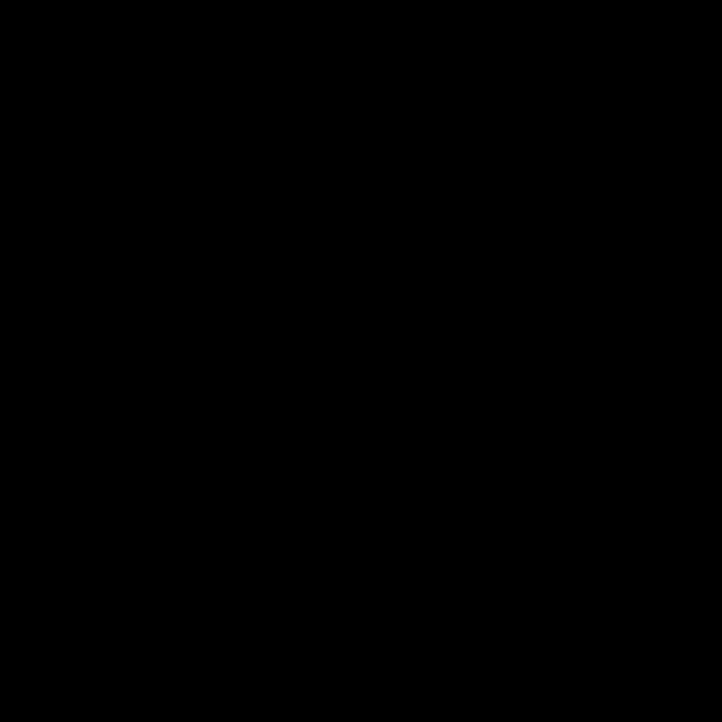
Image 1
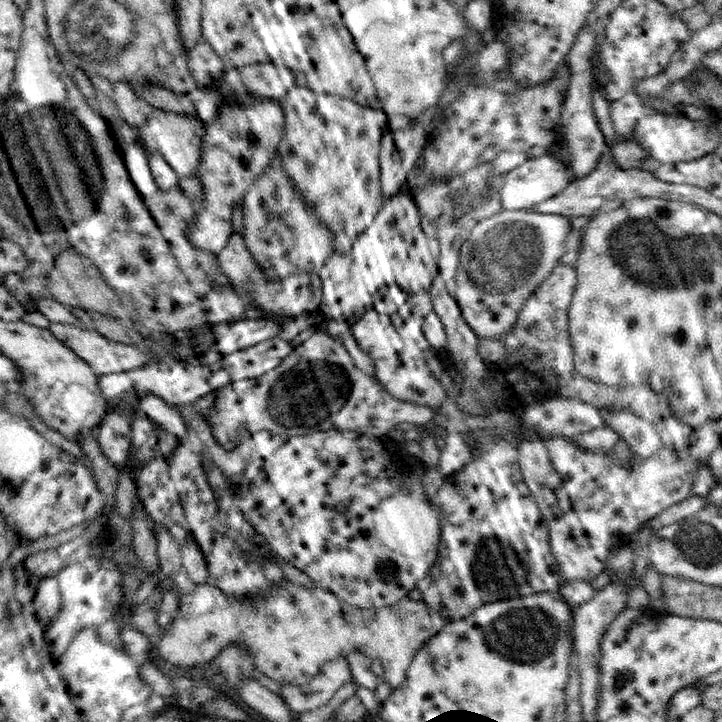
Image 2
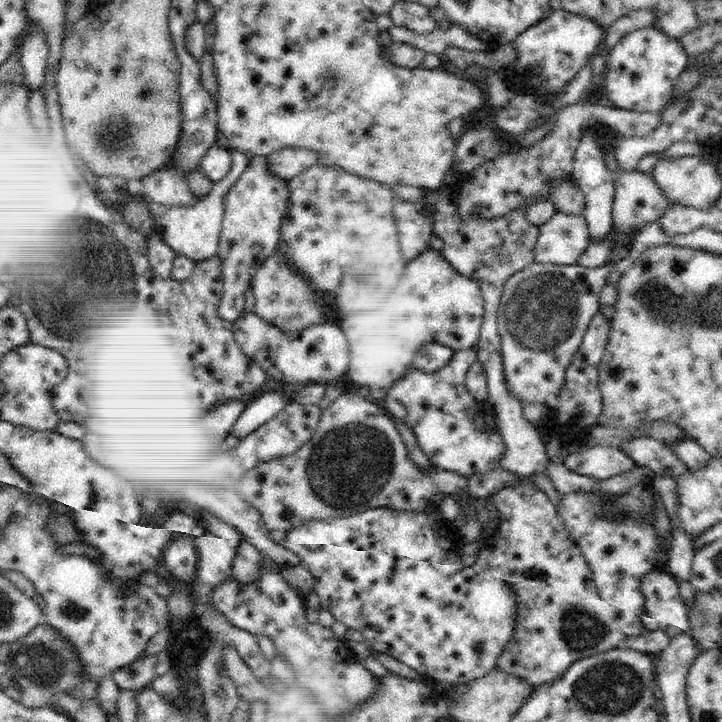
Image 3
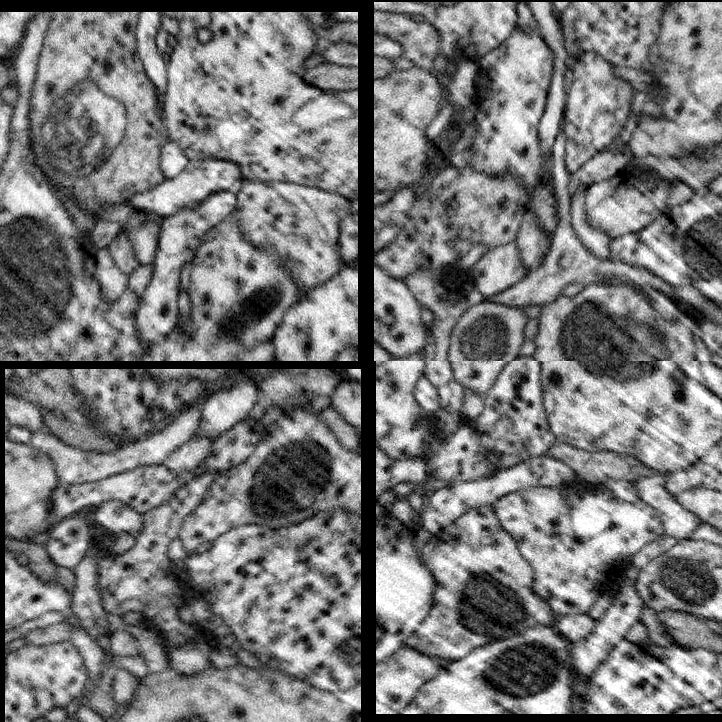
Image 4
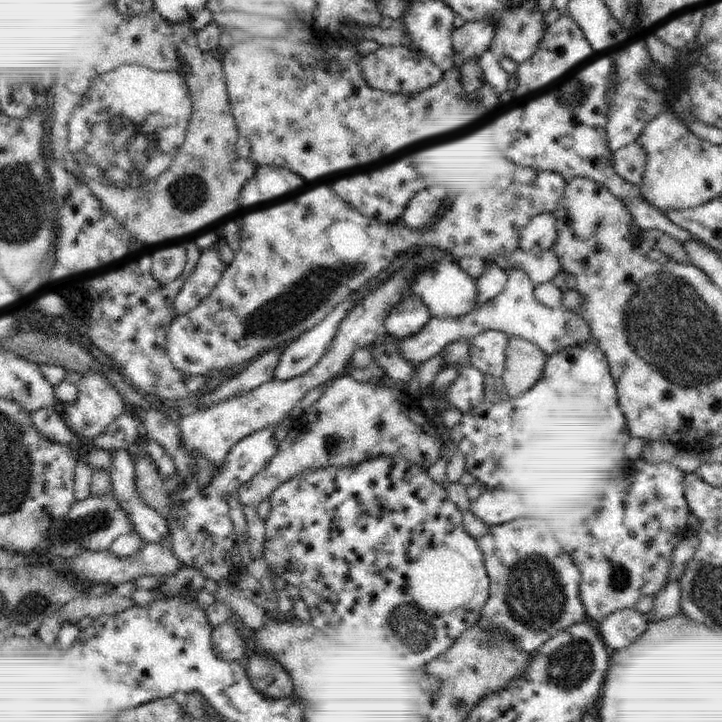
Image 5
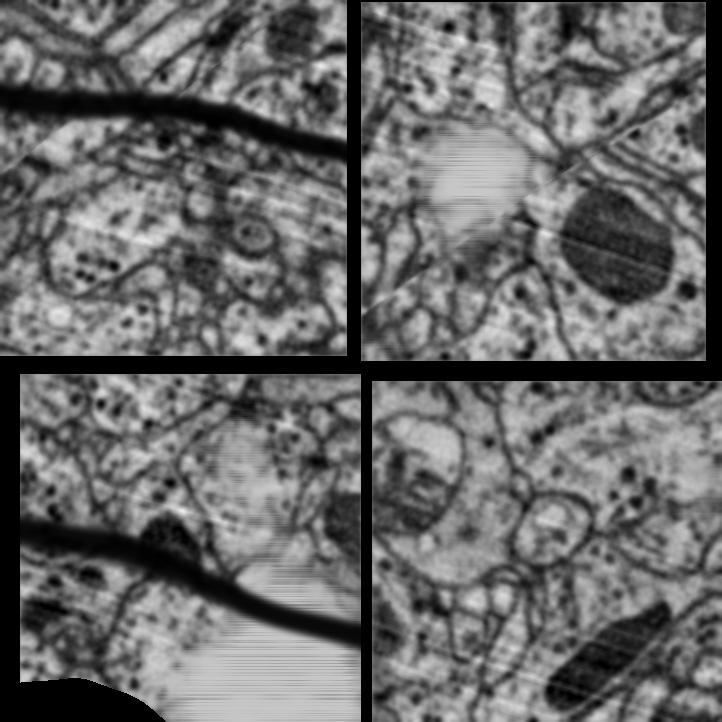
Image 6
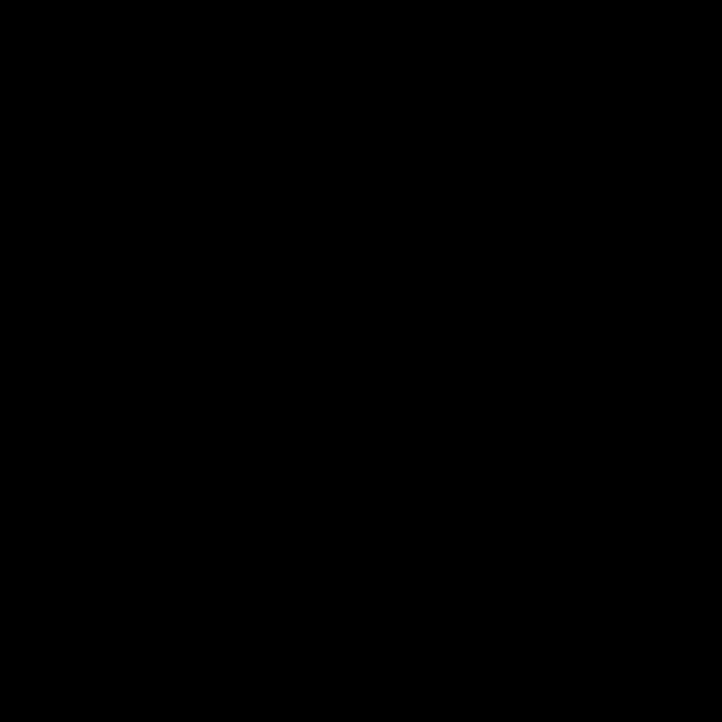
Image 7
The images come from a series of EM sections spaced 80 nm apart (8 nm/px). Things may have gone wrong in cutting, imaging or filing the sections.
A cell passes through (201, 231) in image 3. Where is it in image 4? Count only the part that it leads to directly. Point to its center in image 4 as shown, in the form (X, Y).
(144, 230)

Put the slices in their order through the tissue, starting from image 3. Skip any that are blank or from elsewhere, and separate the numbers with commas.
3, 2, 4, 6, 5

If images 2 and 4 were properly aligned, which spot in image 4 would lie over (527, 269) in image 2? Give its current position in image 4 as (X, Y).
(504, 355)

